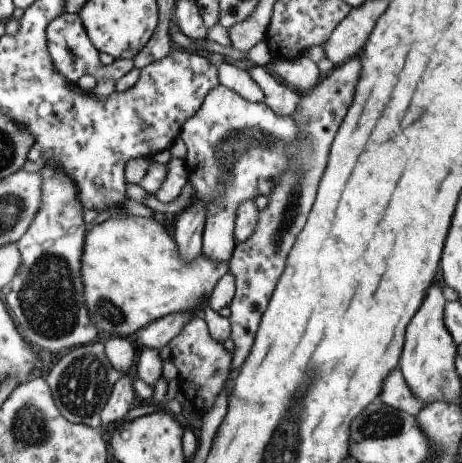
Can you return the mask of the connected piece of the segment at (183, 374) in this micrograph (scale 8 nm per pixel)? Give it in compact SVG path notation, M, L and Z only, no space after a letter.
M201 315L193 316L168 344L170 358L178 369L179 391L191 404L193 411L201 416L213 406L215 398L224 388L230 373L232 354L223 347L222 343L209 336L208 328Z

